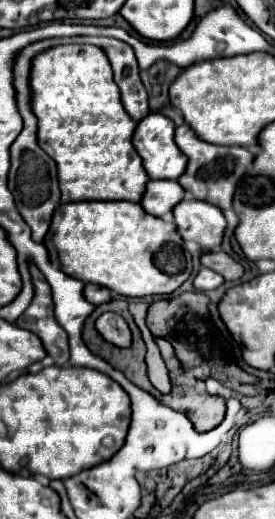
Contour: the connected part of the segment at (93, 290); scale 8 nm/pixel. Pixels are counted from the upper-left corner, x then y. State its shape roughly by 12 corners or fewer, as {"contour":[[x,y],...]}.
{"contour":[[87,283],[83,293],[93,305],[111,301],[111,291]]}

